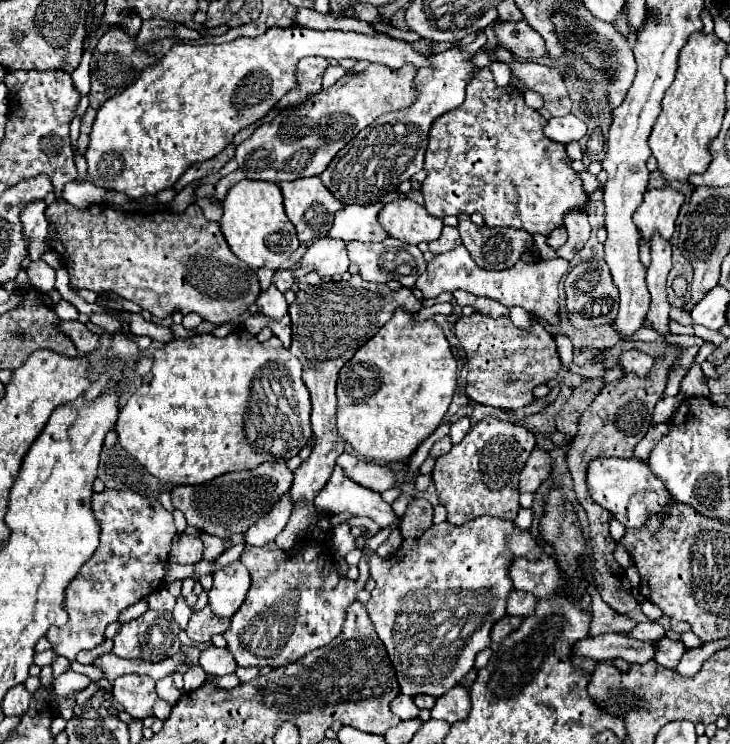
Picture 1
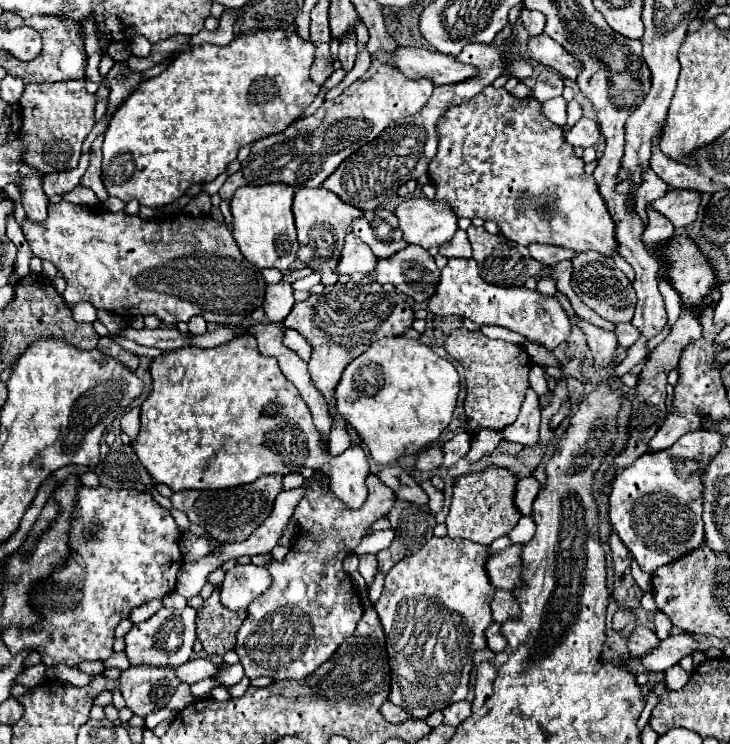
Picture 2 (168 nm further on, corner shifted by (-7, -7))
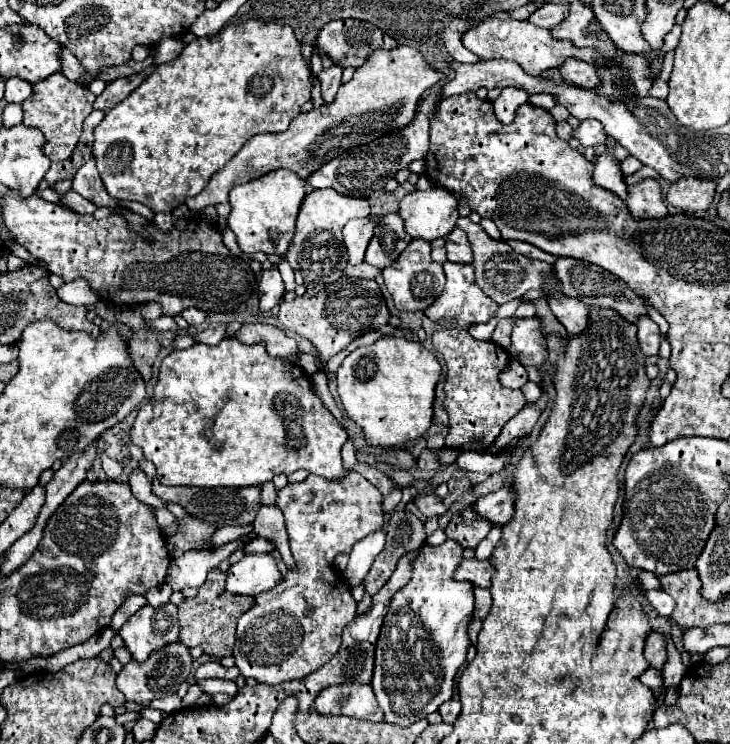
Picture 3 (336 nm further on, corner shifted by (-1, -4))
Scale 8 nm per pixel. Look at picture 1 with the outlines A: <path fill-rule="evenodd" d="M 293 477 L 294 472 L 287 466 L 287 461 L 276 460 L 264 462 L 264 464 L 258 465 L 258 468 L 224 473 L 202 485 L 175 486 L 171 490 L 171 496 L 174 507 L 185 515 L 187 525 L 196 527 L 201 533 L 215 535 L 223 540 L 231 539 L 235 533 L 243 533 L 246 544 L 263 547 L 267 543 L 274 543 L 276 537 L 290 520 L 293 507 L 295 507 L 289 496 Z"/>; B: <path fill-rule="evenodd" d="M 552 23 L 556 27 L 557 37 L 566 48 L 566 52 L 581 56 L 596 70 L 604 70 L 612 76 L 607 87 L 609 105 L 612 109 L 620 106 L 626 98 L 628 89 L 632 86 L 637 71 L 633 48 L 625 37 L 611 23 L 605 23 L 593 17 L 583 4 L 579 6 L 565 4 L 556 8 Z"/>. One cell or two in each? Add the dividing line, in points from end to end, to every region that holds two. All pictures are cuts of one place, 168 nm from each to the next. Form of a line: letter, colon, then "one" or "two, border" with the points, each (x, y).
A: two, border (288, 493), (286, 492), (268, 512), (243, 534)
B: one

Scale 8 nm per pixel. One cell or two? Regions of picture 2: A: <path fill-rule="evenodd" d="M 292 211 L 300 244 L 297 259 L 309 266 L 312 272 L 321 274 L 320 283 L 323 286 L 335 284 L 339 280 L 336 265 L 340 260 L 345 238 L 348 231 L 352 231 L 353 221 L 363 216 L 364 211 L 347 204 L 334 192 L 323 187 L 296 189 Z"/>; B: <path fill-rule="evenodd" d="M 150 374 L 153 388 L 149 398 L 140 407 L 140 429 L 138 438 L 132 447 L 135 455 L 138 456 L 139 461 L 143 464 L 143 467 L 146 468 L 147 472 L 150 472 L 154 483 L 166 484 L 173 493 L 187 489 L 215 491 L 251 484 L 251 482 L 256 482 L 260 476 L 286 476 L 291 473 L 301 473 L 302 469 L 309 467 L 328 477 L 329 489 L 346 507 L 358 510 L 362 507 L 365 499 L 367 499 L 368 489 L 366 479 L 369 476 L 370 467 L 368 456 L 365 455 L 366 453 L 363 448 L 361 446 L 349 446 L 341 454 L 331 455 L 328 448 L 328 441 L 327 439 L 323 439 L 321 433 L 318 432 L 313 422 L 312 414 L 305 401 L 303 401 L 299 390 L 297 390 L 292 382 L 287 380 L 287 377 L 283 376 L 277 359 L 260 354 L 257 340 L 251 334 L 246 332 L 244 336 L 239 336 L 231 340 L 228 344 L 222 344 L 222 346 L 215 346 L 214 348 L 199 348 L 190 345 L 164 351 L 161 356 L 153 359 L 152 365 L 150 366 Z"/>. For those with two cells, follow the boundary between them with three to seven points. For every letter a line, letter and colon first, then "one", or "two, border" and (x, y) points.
A: one
B: one

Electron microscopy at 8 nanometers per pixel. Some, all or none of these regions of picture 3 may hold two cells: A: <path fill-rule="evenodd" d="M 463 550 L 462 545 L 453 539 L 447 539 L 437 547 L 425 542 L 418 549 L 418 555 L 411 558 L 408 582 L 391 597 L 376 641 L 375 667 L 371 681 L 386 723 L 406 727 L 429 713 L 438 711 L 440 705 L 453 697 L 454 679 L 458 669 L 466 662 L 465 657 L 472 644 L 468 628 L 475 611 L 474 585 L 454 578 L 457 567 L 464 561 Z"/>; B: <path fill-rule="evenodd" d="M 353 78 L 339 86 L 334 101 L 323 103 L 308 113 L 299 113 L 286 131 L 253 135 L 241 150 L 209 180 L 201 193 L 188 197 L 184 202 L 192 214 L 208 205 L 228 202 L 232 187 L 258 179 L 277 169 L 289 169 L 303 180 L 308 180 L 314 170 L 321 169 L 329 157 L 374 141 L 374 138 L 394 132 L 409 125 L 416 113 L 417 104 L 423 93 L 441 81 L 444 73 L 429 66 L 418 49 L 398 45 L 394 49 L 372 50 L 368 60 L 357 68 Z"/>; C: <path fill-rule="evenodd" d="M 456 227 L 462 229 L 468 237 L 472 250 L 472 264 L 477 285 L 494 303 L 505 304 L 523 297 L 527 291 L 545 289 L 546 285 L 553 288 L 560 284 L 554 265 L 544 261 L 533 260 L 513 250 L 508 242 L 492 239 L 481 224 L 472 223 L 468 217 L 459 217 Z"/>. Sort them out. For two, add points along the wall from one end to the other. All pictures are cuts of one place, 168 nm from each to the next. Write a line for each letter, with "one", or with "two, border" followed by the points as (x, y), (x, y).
A: one
B: one
C: one

